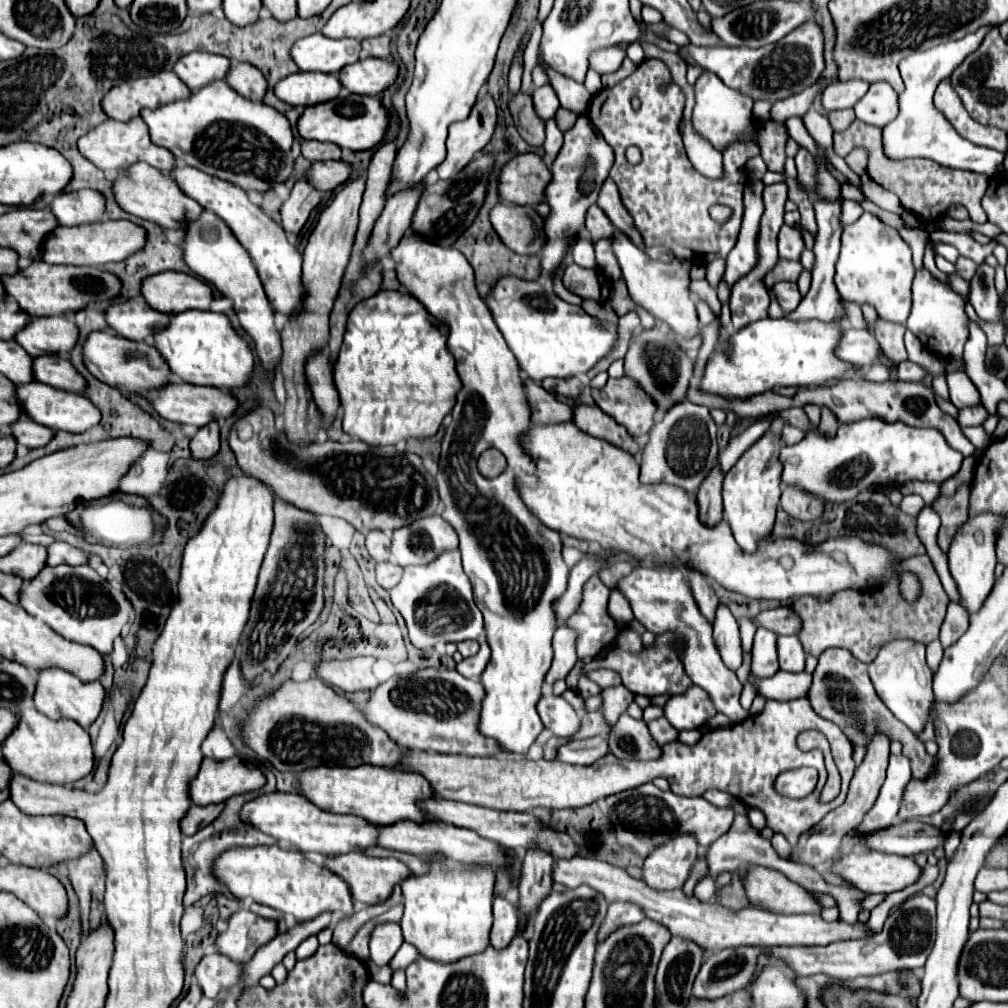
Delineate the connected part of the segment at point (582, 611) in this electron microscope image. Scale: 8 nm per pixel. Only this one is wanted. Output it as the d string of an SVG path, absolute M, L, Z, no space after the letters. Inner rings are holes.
M590 578L582 588L578 610L566 620L566 626L578 632L578 656L594 658L598 652L612 648L620 634L620 626L608 614L610 590L600 578Z

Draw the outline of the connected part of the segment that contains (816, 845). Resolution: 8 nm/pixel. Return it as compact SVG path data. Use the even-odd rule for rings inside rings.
M882 736L874 738L870 748L866 750L866 758L864 758L862 766L856 768L856 772L854 772L846 802L842 806L838 806L836 810L832 810L830 814L826 814L822 818L822 822L818 822L814 828L806 830L806 834L802 834L798 838L798 842L792 846L792 854L788 860L798 862L798 864L810 864L818 872L826 874L826 866L828 866L830 858L834 858L834 854L840 852L844 838L854 830L854 826L858 826L858 822L862 822L866 810L870 810L870 806L874 804L874 798L878 798L878 790L884 782L884 774L886 774L886 766L888 766L888 754L890 754L890 742Z

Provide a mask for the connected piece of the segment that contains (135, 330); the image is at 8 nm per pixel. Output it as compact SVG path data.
M142 298L116 302L106 312L110 328L134 342L150 342L154 338L154 330L162 330L166 322L170 322L168 314L158 314L158 310L150 310Z

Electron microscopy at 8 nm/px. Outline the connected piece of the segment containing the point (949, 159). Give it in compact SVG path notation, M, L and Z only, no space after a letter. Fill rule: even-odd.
M980 26L976 32L970 32L960 40L950 40L930 50L914 52L900 60L899 71L905 89L900 94L898 118L892 120L884 128L884 154L888 158L892 160L930 158L942 166L972 170L972 172L980 172L986 176L994 176L998 172L998 166L1004 162L1004 154L998 150L990 150L986 146L976 146L968 142L966 138L962 138L932 102L936 86L944 78L948 78L954 72L954 68L958 68L960 62L964 62L964 58L972 54L972 50L978 50L978 46L982 44L982 38L988 34L990 28L992 26Z

